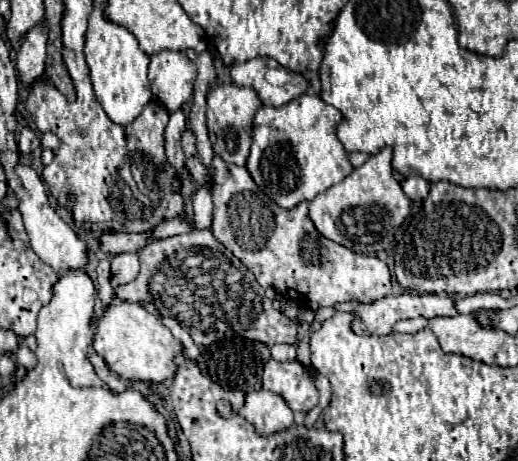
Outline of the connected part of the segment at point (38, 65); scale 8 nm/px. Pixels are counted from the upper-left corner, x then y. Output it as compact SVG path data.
M43 26L33 28L17 52L19 82L29 88L45 70L45 32Z

